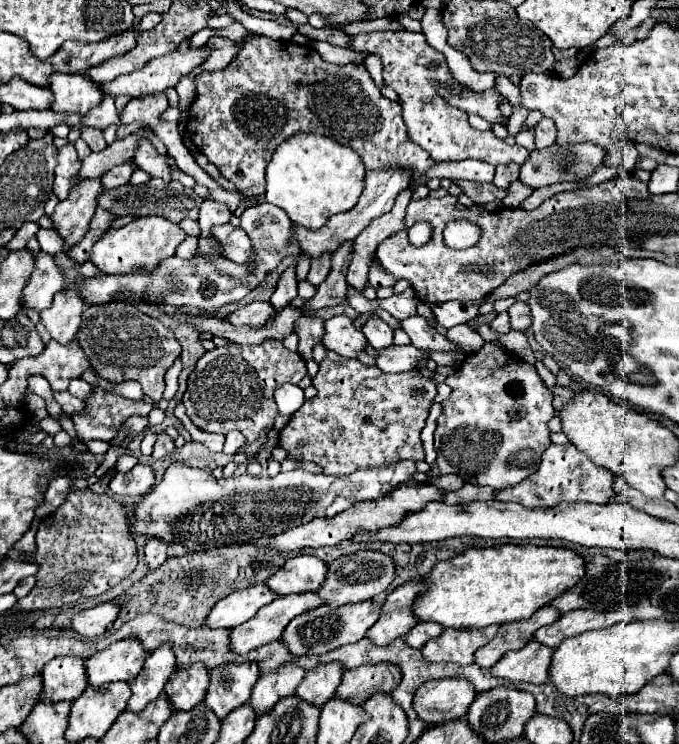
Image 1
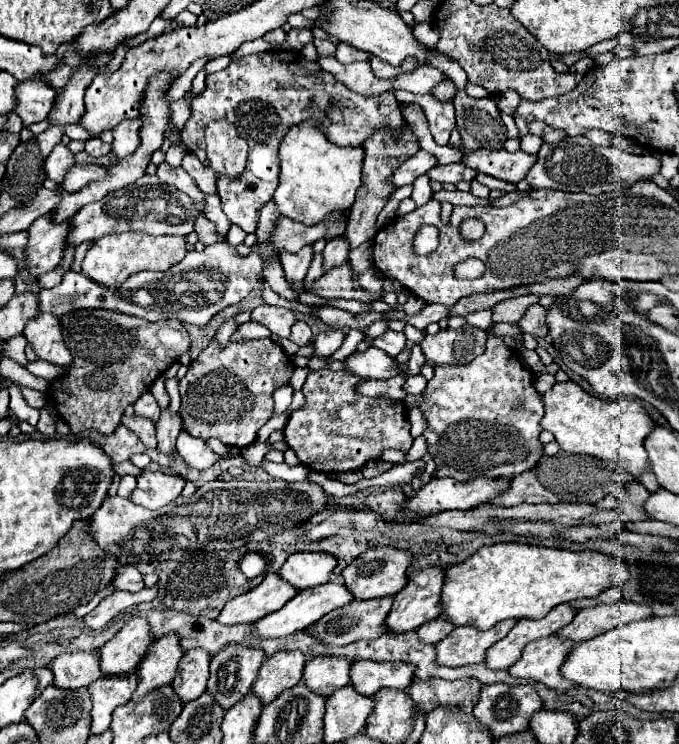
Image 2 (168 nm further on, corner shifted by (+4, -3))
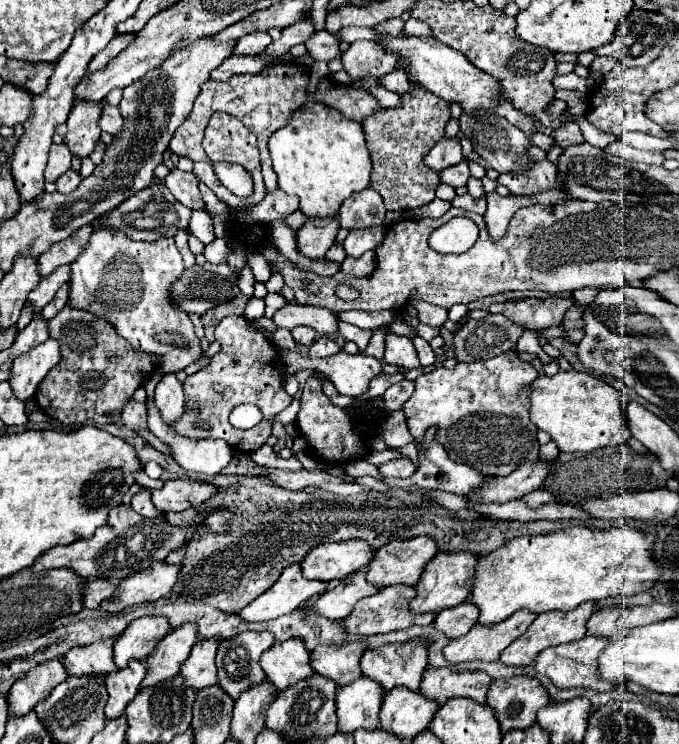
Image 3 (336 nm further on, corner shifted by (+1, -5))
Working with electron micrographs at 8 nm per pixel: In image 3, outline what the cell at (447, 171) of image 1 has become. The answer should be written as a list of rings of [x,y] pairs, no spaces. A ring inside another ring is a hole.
[[[467,161],[463,163],[457,163],[457,165],[451,165],[447,169],[441,171],[441,183],[447,183],[451,187],[463,187],[467,185],[467,179],[469,179],[469,167],[467,167]]]

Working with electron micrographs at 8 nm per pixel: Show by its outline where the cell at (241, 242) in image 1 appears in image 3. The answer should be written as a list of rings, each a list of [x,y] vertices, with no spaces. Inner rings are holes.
[[[195,209],[191,219],[189,219],[189,233],[193,233],[199,241],[203,243],[211,243],[215,239],[213,235],[213,223],[211,223],[211,215],[203,209]]]

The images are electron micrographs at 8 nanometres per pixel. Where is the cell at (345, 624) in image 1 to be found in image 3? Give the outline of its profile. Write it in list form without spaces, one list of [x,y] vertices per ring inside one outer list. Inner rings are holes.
[[[391,585],[391,587],[383,587],[379,593],[361,599],[353,613],[343,621],[343,625],[349,629],[349,633],[359,633],[359,635],[377,635],[377,633],[389,633],[389,631],[399,631],[411,625],[431,625],[435,621],[435,613],[423,613],[417,615],[409,609],[411,599],[415,597],[415,587],[409,585]]]

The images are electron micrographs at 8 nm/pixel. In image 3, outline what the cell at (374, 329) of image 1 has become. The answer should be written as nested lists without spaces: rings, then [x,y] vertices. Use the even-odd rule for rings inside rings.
[[[387,333],[385,337],[385,363],[389,365],[403,365],[407,369],[417,367],[417,351],[409,337],[399,337],[393,333]]]

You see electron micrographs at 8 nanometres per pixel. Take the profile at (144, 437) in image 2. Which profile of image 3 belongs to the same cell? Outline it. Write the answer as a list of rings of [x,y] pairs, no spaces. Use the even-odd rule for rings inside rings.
[[[129,399],[127,405],[123,407],[123,413],[121,413],[121,419],[123,419],[123,425],[127,429],[147,429],[147,407],[145,403],[137,403],[135,399]]]

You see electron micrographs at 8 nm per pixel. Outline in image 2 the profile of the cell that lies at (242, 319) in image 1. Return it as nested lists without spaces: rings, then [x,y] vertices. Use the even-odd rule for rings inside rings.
[[[262,305],[262,307],[252,309],[252,321],[268,327],[270,333],[274,333],[278,337],[288,337],[290,335],[290,327],[292,327],[292,323],[296,319],[294,319],[294,313],[290,309]]]

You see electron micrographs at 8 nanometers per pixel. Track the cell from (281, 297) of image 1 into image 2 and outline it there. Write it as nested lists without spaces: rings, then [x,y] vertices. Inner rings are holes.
[[[302,247],[298,253],[284,253],[280,255],[280,263],[282,263],[282,269],[284,269],[284,275],[286,275],[286,281],[290,285],[300,285],[306,271],[308,271],[308,265],[312,261],[312,247]]]

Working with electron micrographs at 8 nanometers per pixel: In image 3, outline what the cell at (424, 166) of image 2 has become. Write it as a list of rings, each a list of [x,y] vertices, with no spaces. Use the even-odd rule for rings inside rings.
[[[441,139],[441,141],[437,141],[437,145],[425,157],[425,163],[429,167],[433,167],[435,171],[441,171],[441,169],[451,167],[451,165],[461,163],[461,161],[463,161],[463,153],[461,153],[459,139]]]

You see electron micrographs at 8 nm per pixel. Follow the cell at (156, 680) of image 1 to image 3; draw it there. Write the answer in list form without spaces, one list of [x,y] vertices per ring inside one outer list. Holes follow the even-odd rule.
[[[185,623],[173,631],[151,651],[147,657],[147,675],[141,687],[151,687],[167,681],[179,673],[181,663],[189,657],[191,647],[197,643],[197,625]]]

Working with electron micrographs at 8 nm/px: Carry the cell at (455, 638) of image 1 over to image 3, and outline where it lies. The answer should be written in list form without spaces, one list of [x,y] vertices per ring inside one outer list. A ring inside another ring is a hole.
[[[521,609],[515,615],[503,619],[495,625],[475,625],[467,635],[453,639],[443,655],[449,663],[463,661],[497,661],[501,651],[509,647],[519,635],[527,631],[527,627],[535,621],[535,613]]]

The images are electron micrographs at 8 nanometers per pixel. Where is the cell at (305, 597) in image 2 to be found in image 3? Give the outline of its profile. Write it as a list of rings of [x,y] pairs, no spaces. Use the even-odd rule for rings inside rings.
[[[361,569],[353,575],[349,575],[347,579],[343,579],[343,583],[339,583],[337,587],[325,591],[321,597],[317,597],[311,603],[311,609],[315,609],[317,613],[321,613],[323,617],[329,619],[345,619],[355,603],[367,595],[375,595],[379,589],[375,585],[371,585],[367,579],[367,569]]]

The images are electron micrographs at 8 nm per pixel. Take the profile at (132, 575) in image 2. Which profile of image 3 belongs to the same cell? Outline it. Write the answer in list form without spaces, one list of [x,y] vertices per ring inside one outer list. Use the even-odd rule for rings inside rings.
[[[93,579],[83,585],[83,607],[97,609],[103,599],[109,599],[115,591],[115,585],[105,579]]]

